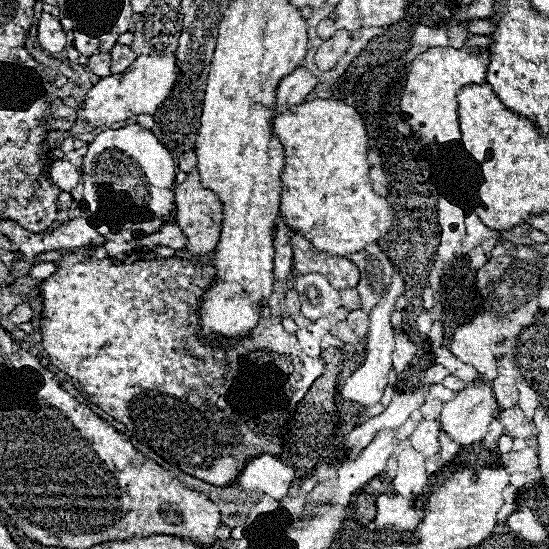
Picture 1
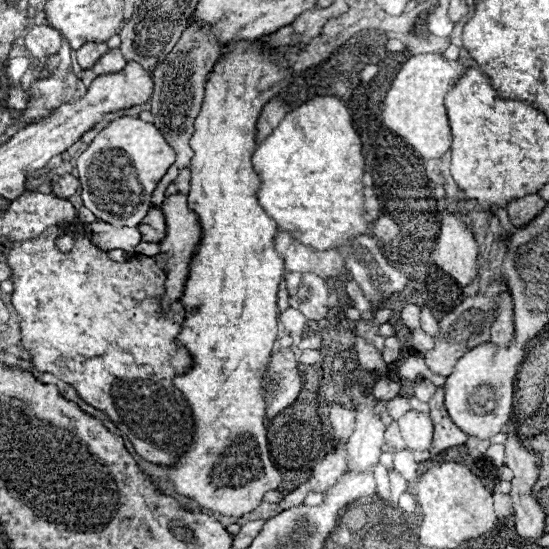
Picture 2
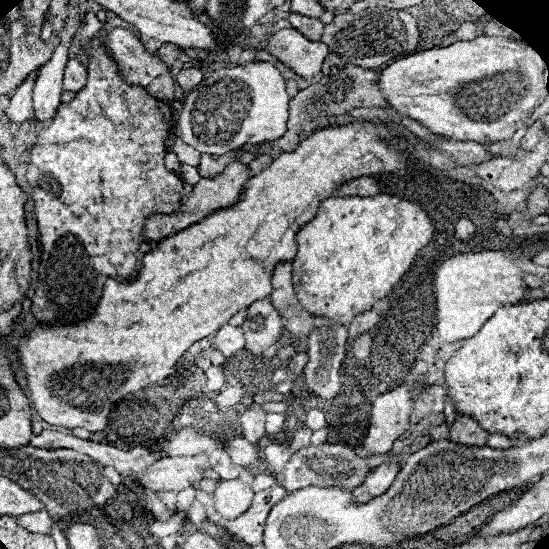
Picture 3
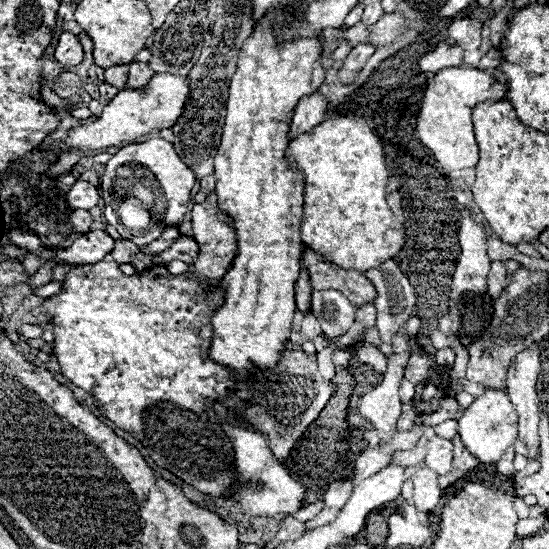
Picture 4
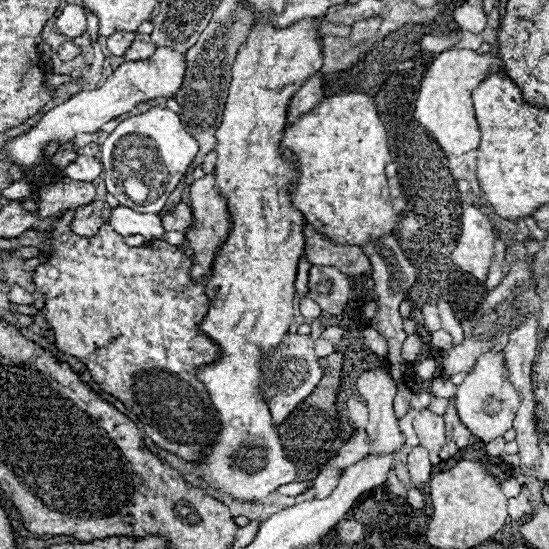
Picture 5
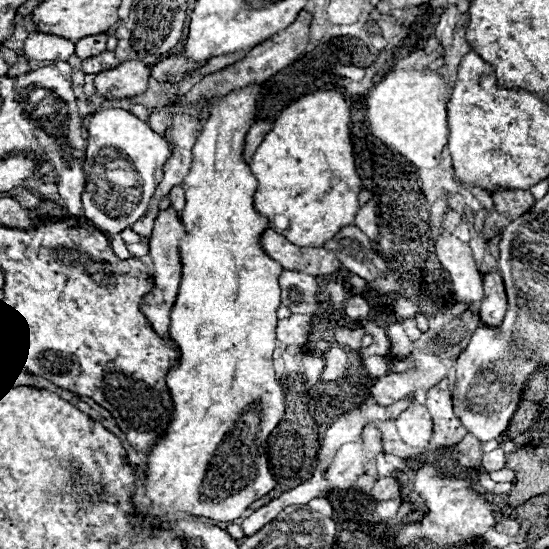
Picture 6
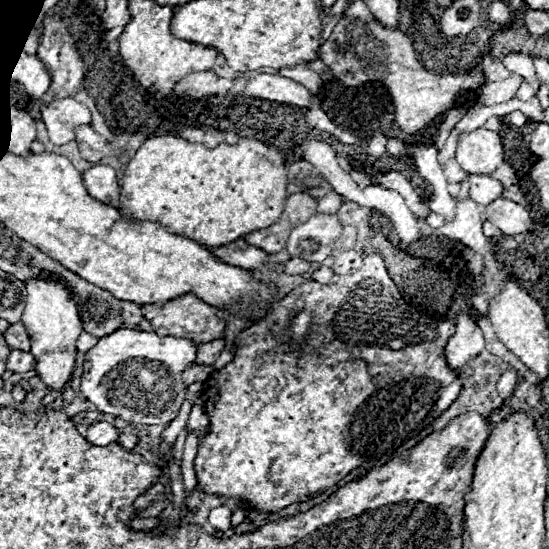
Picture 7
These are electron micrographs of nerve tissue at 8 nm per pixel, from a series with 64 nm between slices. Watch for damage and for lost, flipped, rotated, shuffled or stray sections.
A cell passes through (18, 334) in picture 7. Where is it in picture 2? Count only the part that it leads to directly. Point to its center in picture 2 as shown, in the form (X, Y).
(113, 61)

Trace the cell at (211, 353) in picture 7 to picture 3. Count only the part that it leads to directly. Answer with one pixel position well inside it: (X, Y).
(210, 166)

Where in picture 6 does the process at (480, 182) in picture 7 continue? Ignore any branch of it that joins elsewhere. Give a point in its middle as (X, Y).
(414, 426)

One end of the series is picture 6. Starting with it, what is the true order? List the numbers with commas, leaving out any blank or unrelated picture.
6, 3, 2, 5, 4, 1, 7

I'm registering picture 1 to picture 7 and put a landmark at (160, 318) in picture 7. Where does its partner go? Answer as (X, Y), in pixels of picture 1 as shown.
(193, 183)

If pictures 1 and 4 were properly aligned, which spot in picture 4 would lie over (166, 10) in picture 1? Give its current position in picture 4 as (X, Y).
(188, 26)

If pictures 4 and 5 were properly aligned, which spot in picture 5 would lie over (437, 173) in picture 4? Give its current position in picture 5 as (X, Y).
(440, 152)

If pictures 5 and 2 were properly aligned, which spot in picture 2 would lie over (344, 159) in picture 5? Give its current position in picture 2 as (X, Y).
(321, 165)

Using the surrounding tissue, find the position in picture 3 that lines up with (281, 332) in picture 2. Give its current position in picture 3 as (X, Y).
(217, 334)

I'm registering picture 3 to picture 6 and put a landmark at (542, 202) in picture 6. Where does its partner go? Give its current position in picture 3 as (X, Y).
(486, 447)

